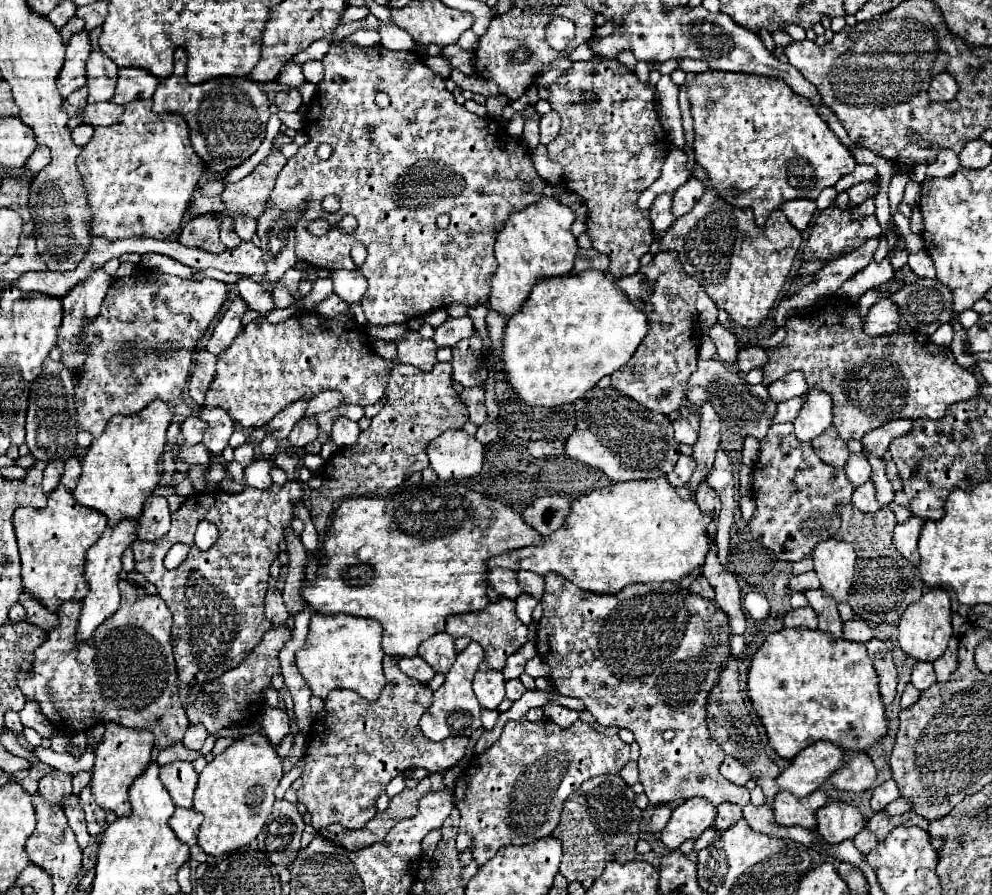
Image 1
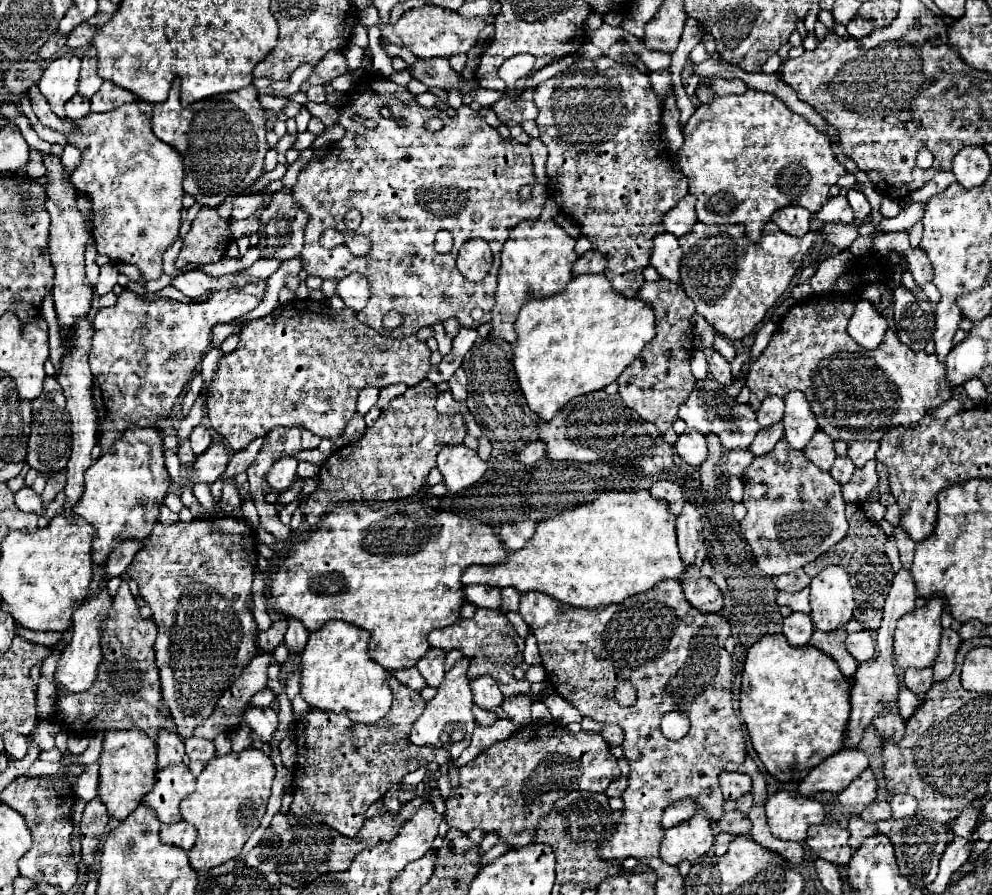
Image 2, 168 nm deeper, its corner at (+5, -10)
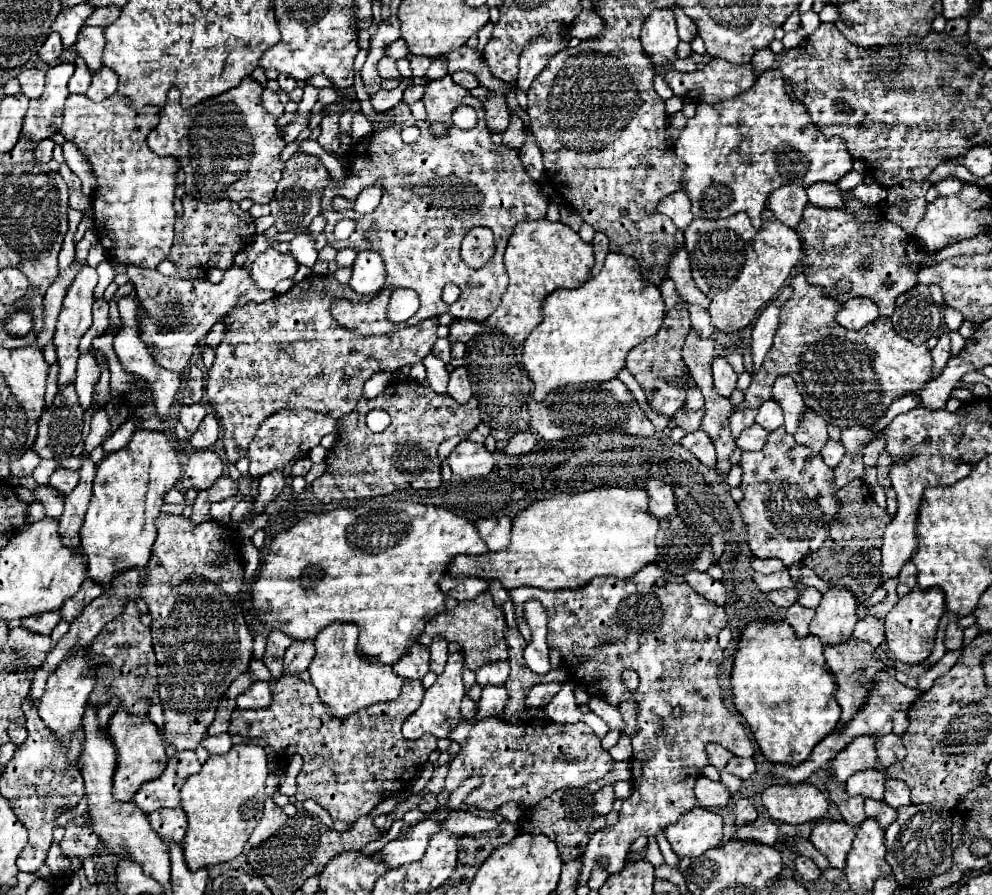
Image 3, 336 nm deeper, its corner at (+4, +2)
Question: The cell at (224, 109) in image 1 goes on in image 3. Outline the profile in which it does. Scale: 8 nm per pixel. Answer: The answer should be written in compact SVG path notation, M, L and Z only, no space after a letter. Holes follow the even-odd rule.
M246 77L238 87L220 93L216 97L204 99L194 107L184 109L180 105L180 91L174 87L168 91L168 99L158 115L158 125L148 133L148 145L150 149L164 157L164 155L174 155L180 161L180 167L186 173L186 193L190 197L196 197L200 201L218 201L218 199L230 199L230 201L242 201L242 199L252 199L254 203L270 203L270 199L274 197L276 185L282 177L282 169L284 169L284 161L280 161L280 153L284 149L284 141L282 135L276 129L276 119L266 113L266 109L262 107L262 91L264 87L252 79Z

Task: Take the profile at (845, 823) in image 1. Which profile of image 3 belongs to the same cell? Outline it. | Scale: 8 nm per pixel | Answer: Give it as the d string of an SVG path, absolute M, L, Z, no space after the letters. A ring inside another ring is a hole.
M818 821L812 827L810 841L828 857L832 867L844 869L846 857L852 849L854 829L846 821Z

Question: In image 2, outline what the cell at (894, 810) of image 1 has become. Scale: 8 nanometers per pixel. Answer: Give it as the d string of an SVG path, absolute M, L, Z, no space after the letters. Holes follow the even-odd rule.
M903 793L893 795L893 797L889 797L889 803L893 807L893 819L903 819L903 817L913 817L915 815L917 801L911 795L903 795Z

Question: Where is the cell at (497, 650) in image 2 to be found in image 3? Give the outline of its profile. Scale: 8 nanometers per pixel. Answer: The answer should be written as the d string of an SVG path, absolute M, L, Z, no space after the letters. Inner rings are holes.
M486 591L472 601L460 601L452 611L446 611L446 613L432 617L418 641L430 643L434 635L442 635L446 641L460 643L464 647L466 667L470 671L476 671L486 663L498 663L498 661L508 659L508 643L506 643L506 637L504 637L504 629L506 629L504 613L502 613L500 607L496 607L492 603L490 591Z

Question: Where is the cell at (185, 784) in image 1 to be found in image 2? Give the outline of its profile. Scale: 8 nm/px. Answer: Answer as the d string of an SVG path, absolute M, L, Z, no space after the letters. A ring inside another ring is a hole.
M185 763L167 765L155 775L155 787L143 797L143 805L151 807L161 823L181 821L179 803L195 789L195 777Z

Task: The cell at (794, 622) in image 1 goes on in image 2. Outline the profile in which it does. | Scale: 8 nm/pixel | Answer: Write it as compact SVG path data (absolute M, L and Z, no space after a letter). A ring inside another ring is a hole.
M791 613L783 621L783 635L787 637L789 645L793 645L793 647L807 645L813 635L811 617L807 613Z

